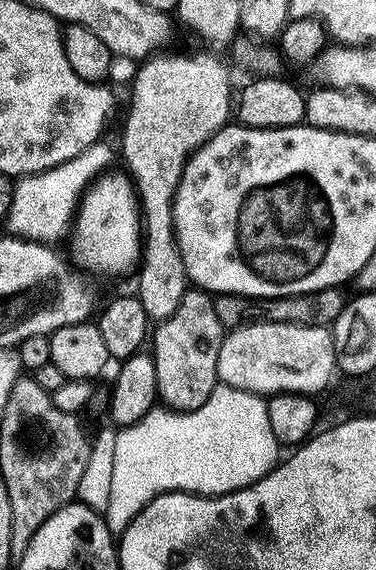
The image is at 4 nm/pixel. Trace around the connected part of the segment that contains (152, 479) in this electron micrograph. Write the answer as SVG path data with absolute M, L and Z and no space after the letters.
M219 387L211 395L211 399L207 399L207 403L203 407L199 407L199 411L194 413L175 413L164 407L152 409L147 416L139 423L135 423L130 429L123 429L118 432L115 450L115 467L112 472L111 484L111 501L110 505L104 511L103 516L109 523L109 529L113 533L114 538L121 538L127 531L127 527L145 508L152 503L156 497L161 497L164 493L192 493L203 497L222 497L224 493L238 493L240 489L246 489L247 486L261 481L264 477L268 477L279 464L277 456L283 453L282 446L277 444L275 439L275 431L271 431L271 419L267 419L268 404L261 399L250 399L246 393L238 389L228 387Z

